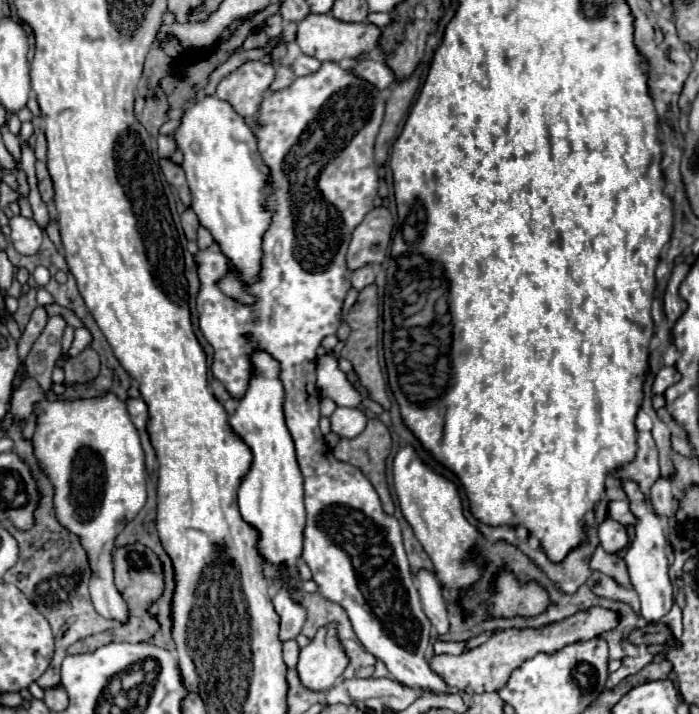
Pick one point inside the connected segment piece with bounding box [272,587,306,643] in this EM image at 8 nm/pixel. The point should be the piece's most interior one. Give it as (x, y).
(292, 615)

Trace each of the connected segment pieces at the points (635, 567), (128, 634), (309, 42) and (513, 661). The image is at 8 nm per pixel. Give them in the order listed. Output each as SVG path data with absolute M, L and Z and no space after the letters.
M626 479L622 483L624 493L630 501L630 509L632 515L636 517L634 523L634 541L630 543L628 551L626 551L626 567L628 567L628 575L630 575L630 583L636 589L636 593L640 595L640 603L642 603L642 617L650 623L658 621L660 617L664 617L670 607L674 605L674 595L672 595L672 583L668 577L668 559L666 559L666 537L664 537L664 521L662 517L658 517L658 513L650 507L650 501L646 499L646 495L640 491L638 483L632 479Z
M136 543L136 545L126 545L122 549L116 551L114 555L114 571L116 571L116 589L120 591L120 595L124 597L126 605L128 605L128 621L120 627L116 627L114 631L106 631L106 633L98 633L98 635L92 635L92 637L86 637L86 639L80 639L76 641L68 653L70 655L78 655L78 653L92 653L96 651L98 647L102 645L108 645L110 641L130 641L130 643L144 643L144 641L150 641L158 629L160 629L160 623L158 619L150 613L150 607L162 597L162 591L164 591L164 571L162 571L162 561L158 559L158 555Z
M310 13L298 23L298 33L296 33L296 43L300 45L302 53L316 57L318 61L340 61L348 57L354 59L360 53L374 49L378 45L378 39L380 39L380 29L376 25L344 23L326 13Z
M590 607L588 611L580 611L560 623L552 623L546 627L524 627L524 629L504 629L496 635L492 635L486 643L482 643L476 649L468 649L462 655L434 655L430 659L430 669L438 673L448 687L460 689L464 693L486 693L486 691L498 691L506 685L510 673L526 659L538 655L538 653L554 653L562 649L564 645L586 641L592 637L598 637L604 631L610 631L616 627L618 615L614 611L602 609L602 607Z

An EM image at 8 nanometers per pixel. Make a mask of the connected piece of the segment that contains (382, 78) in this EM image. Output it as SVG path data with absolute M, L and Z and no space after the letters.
M362 59L358 61L358 65L352 69L356 73L356 77L376 85L378 89L386 89L394 83L394 73L380 61L374 59Z

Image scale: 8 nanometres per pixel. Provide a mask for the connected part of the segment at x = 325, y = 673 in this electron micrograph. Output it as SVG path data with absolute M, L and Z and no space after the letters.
M326 625L314 635L312 643L300 651L296 671L306 689L320 693L336 685L346 665L348 657L338 643L336 627Z

